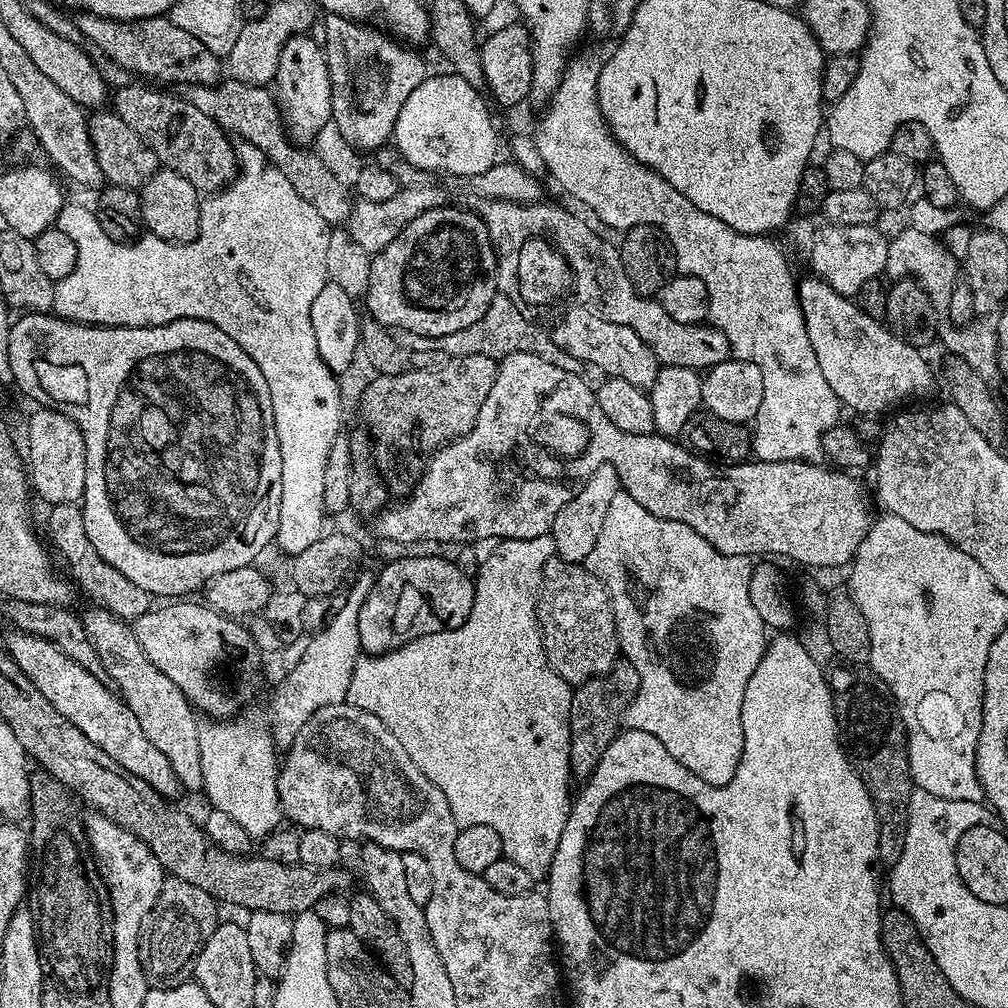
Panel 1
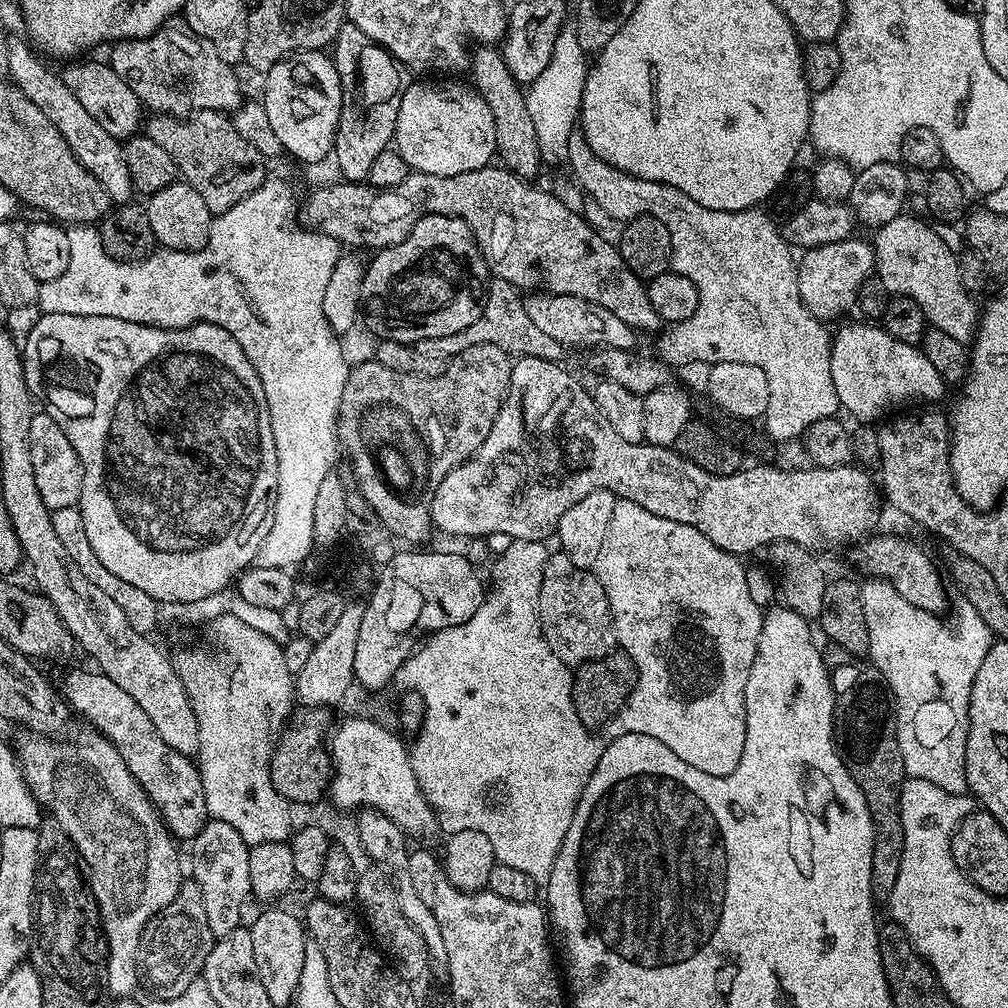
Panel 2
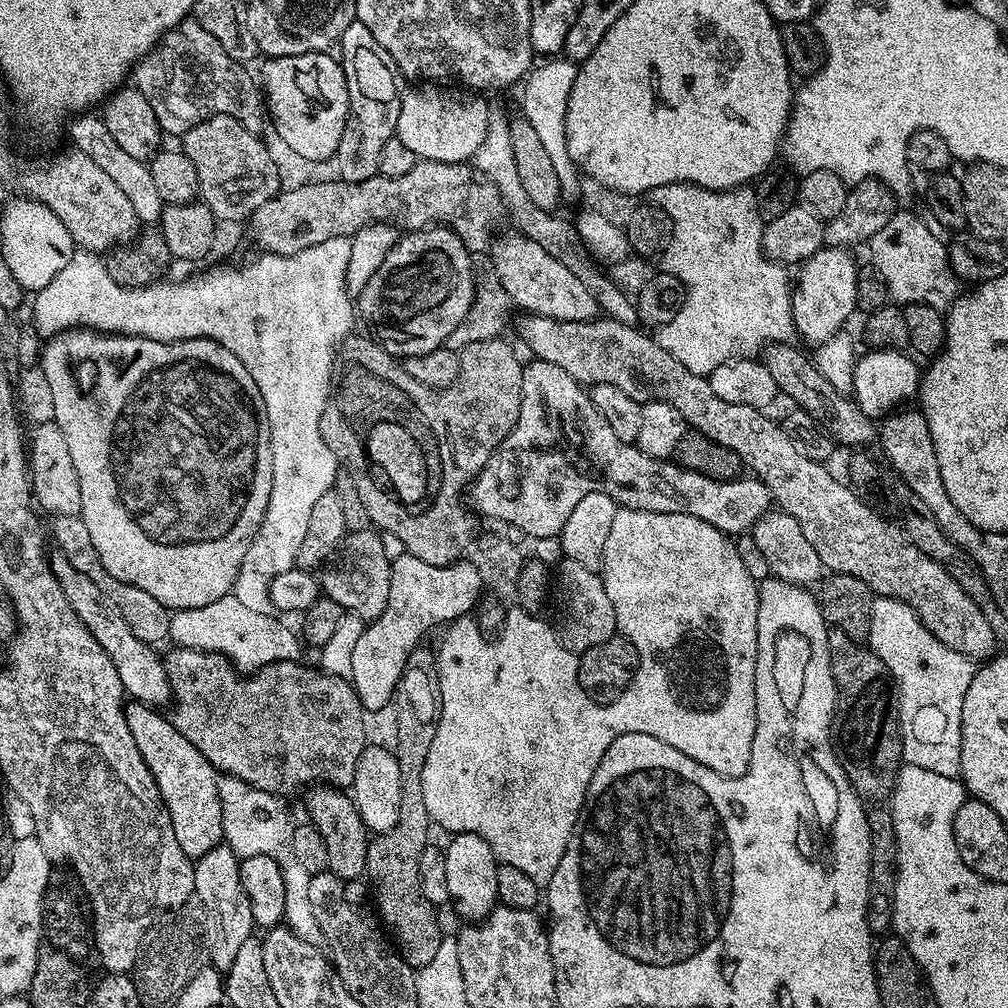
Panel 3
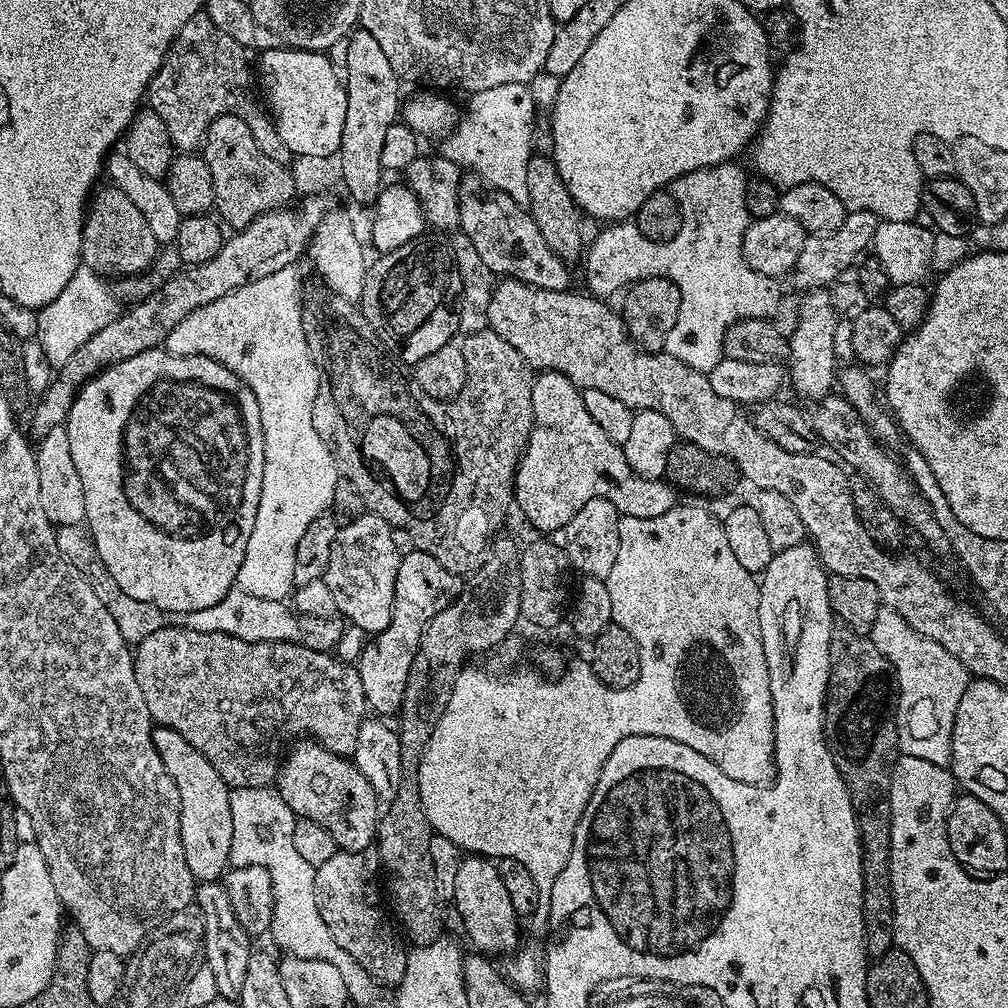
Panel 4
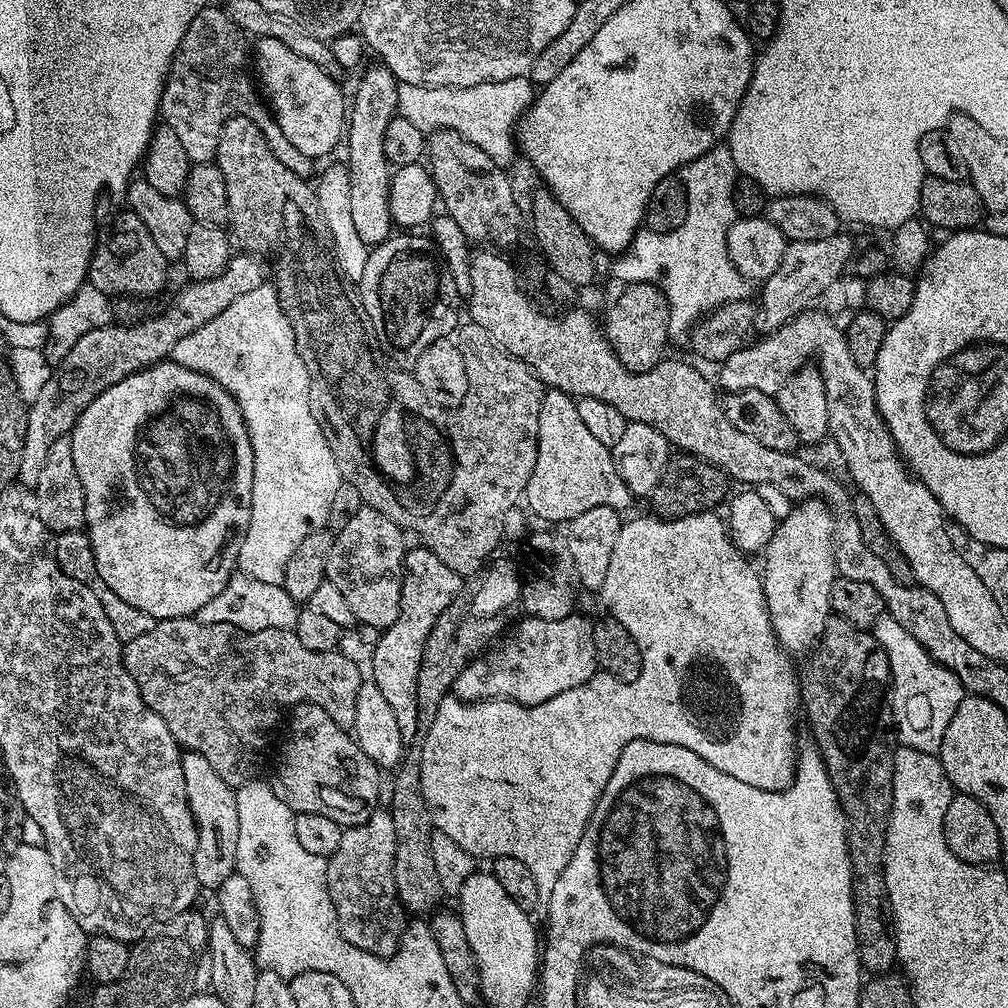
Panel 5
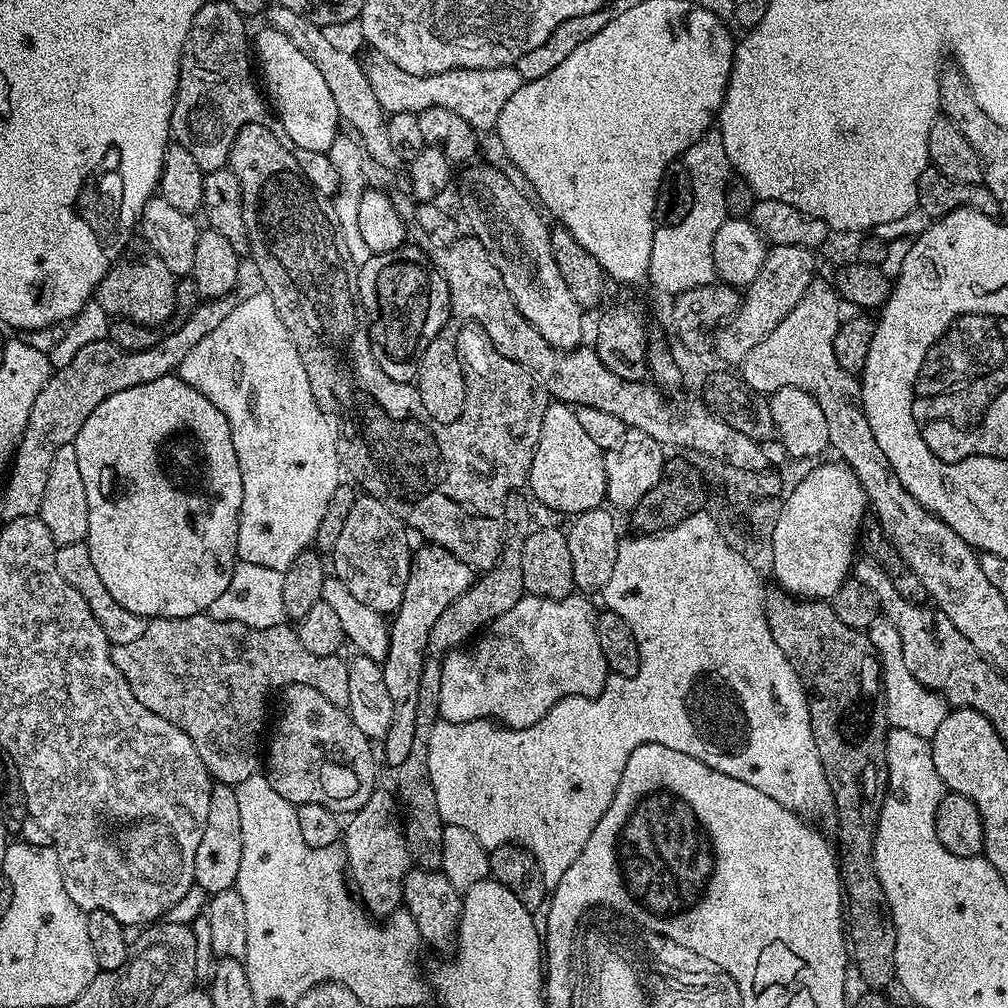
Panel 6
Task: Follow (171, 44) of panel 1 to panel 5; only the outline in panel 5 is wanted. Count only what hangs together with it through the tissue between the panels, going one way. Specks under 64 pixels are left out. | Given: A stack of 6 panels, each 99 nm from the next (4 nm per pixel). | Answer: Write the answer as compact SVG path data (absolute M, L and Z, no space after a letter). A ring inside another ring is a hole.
M223 7L203 8L194 22L190 22L186 34L182 34L182 42L168 68L168 77L164 79L160 95L159 119L178 134L193 164L210 164L216 159L222 126L226 126L230 118L245 116L262 130L274 158L278 158L286 170L294 170L294 174L305 178L311 177L313 157L302 154L302 150L287 140L286 134L282 134L282 126L278 126L276 117L254 87L250 75L250 48L244 45L244 40L245 33L228 17Z

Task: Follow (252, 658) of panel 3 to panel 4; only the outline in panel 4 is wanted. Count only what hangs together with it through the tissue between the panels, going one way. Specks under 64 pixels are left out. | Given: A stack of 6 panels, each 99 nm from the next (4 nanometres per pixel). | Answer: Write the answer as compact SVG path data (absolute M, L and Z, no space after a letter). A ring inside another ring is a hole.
M233 587L232 591L226 594L226 598L222 598L222 602L206 606L206 610L183 613L182 624L183 627L199 632L225 632L246 642L300 639L297 613L285 601L256 598L254 594L246 594L238 587Z

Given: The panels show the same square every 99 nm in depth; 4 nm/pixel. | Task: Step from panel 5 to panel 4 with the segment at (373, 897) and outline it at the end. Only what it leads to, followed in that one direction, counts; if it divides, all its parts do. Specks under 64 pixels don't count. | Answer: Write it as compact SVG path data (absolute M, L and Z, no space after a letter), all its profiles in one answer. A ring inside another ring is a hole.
M338 850L334 858L322 862L322 866L315 869L318 910L322 914L322 922L330 926L330 934L334 934L336 944L342 946L342 950L360 964L361 973L375 980L377 985L399 984L408 969L409 949L404 948L405 941L398 935L397 925L390 919L390 912L382 895L379 851Z

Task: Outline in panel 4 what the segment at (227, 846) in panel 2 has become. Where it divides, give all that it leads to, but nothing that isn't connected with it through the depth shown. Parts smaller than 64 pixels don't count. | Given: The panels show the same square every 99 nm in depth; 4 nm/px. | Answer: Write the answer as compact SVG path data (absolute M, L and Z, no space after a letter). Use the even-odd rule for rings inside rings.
M201 883L196 889L195 903L199 904L204 915L202 960L210 974L214 974L219 999L239 1001L242 986L246 983L246 966L250 963L250 954L254 950L253 941L234 916L234 910L230 906L230 894L226 894L223 883Z

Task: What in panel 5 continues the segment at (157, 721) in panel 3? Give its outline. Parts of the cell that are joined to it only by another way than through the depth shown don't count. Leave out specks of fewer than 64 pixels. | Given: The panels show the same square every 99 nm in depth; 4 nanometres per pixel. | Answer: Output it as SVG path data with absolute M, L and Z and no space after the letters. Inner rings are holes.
M185 751L180 757L182 776L186 778L186 794L192 817L196 819L198 846L194 850L194 878L201 889L215 890L236 872L238 846L238 802L236 788L222 782L214 766L202 754Z

